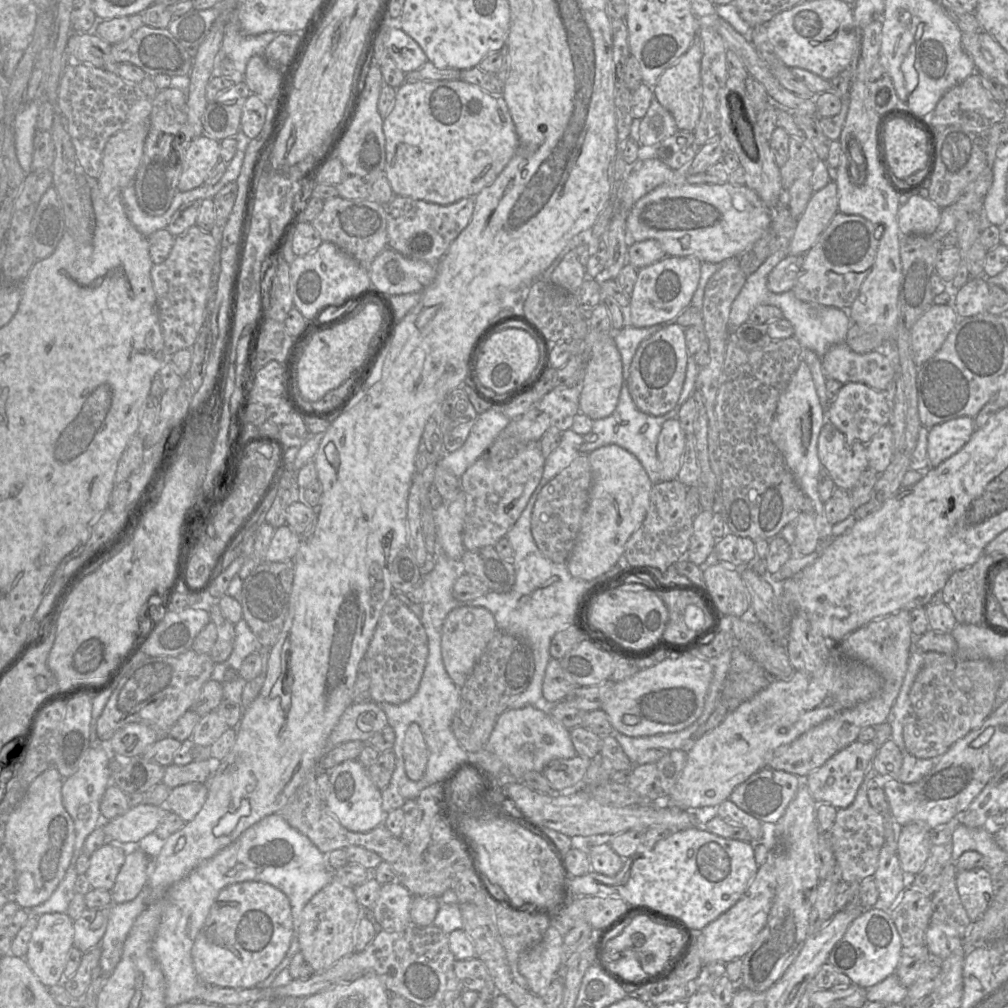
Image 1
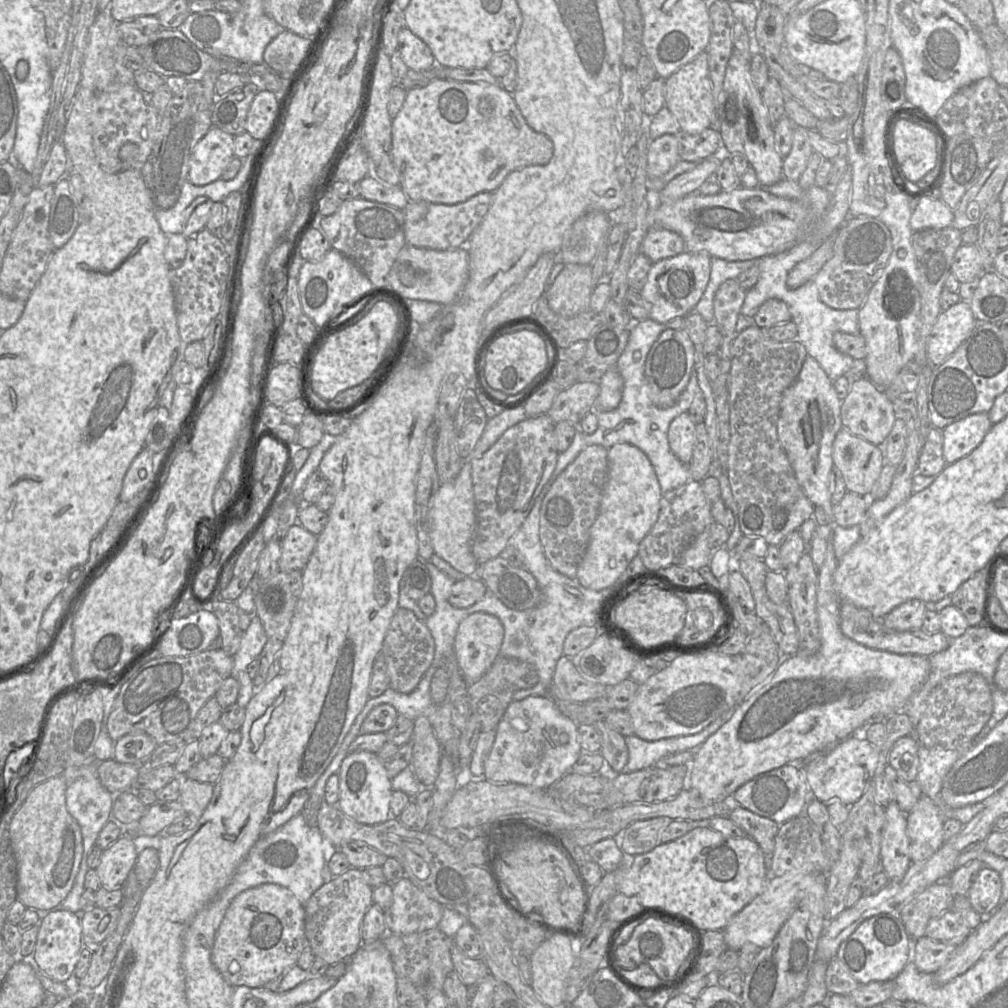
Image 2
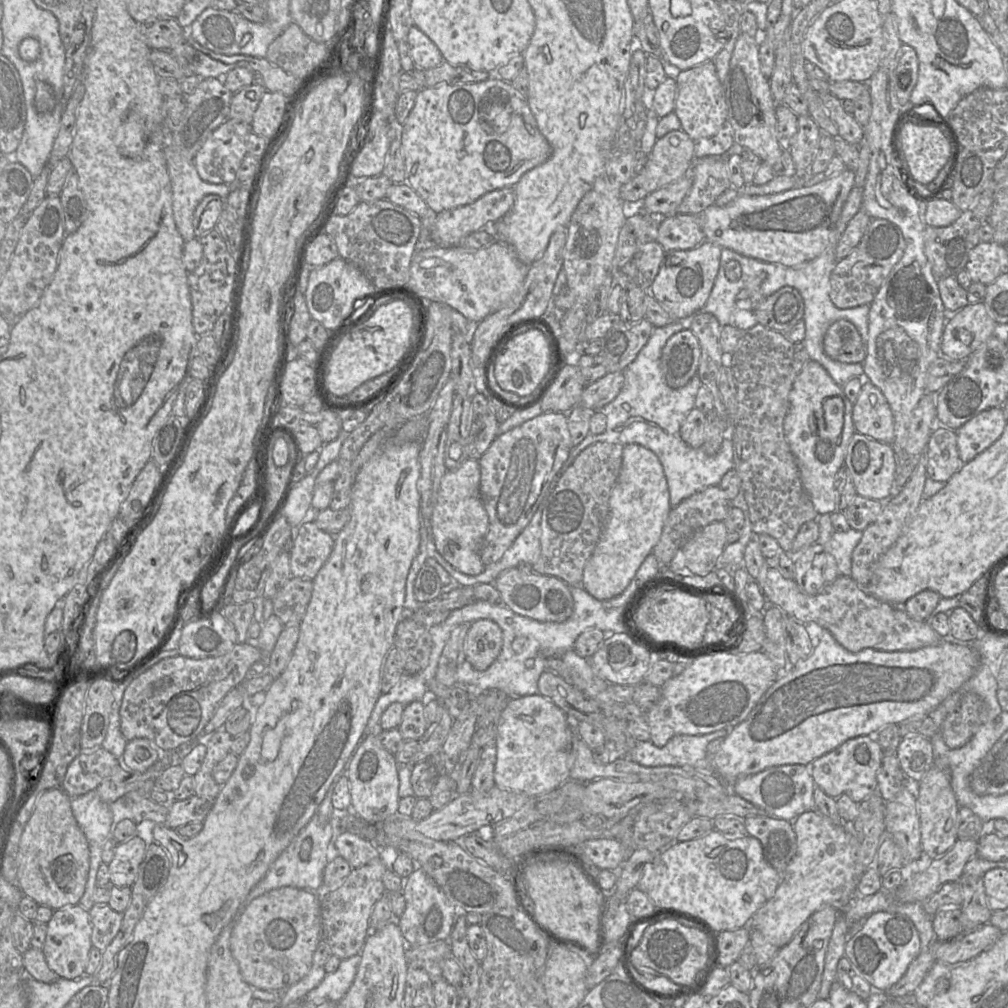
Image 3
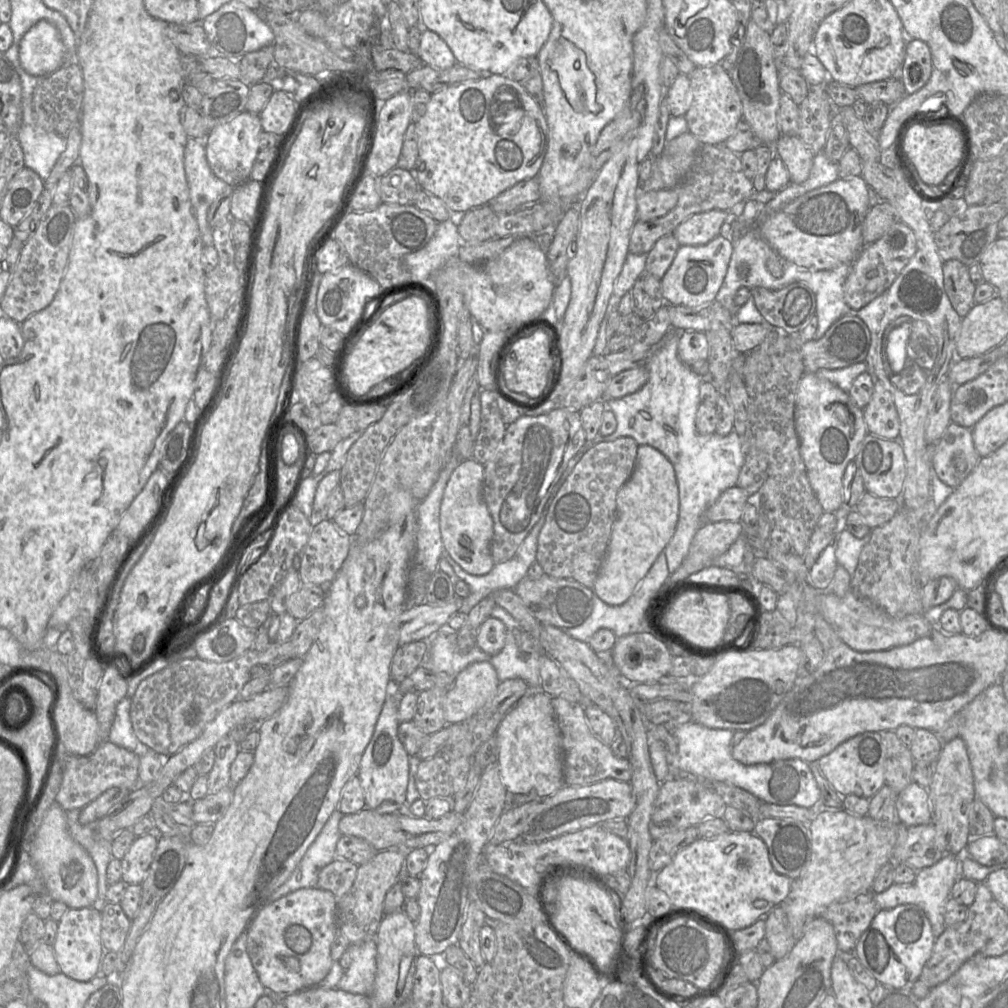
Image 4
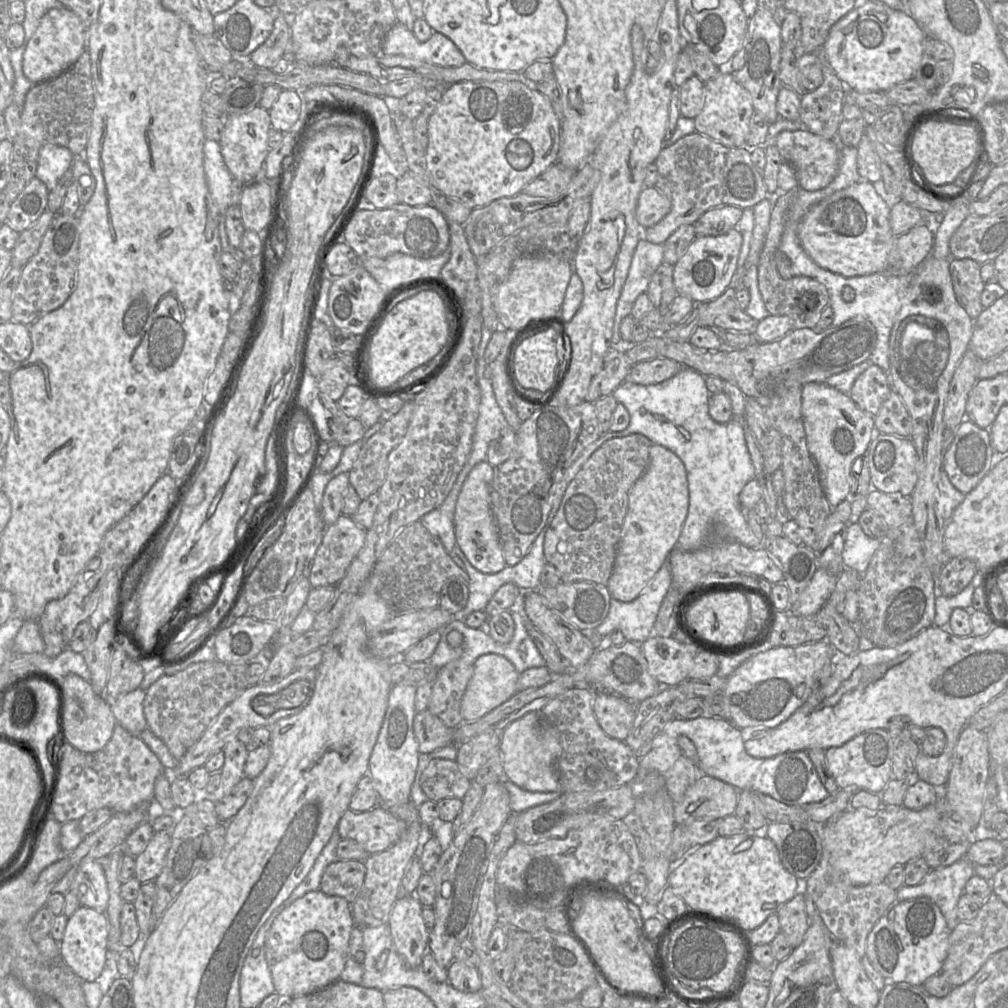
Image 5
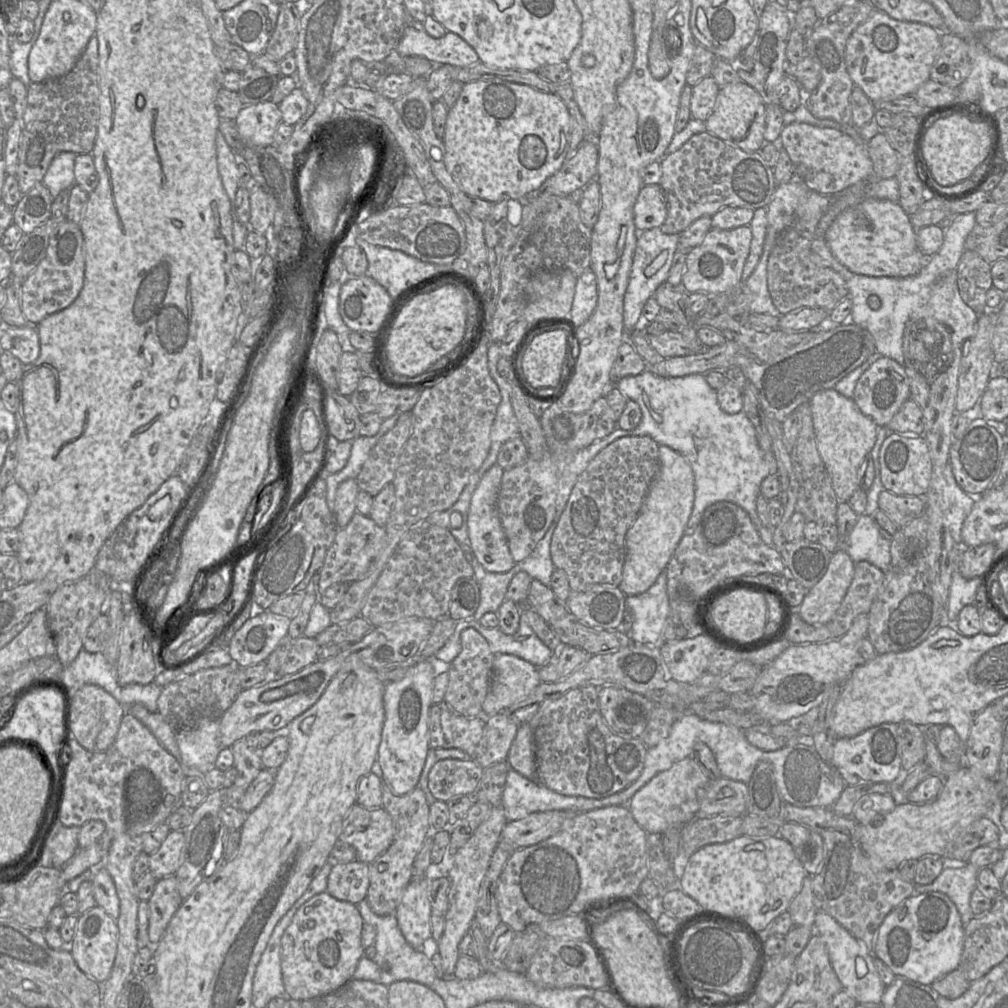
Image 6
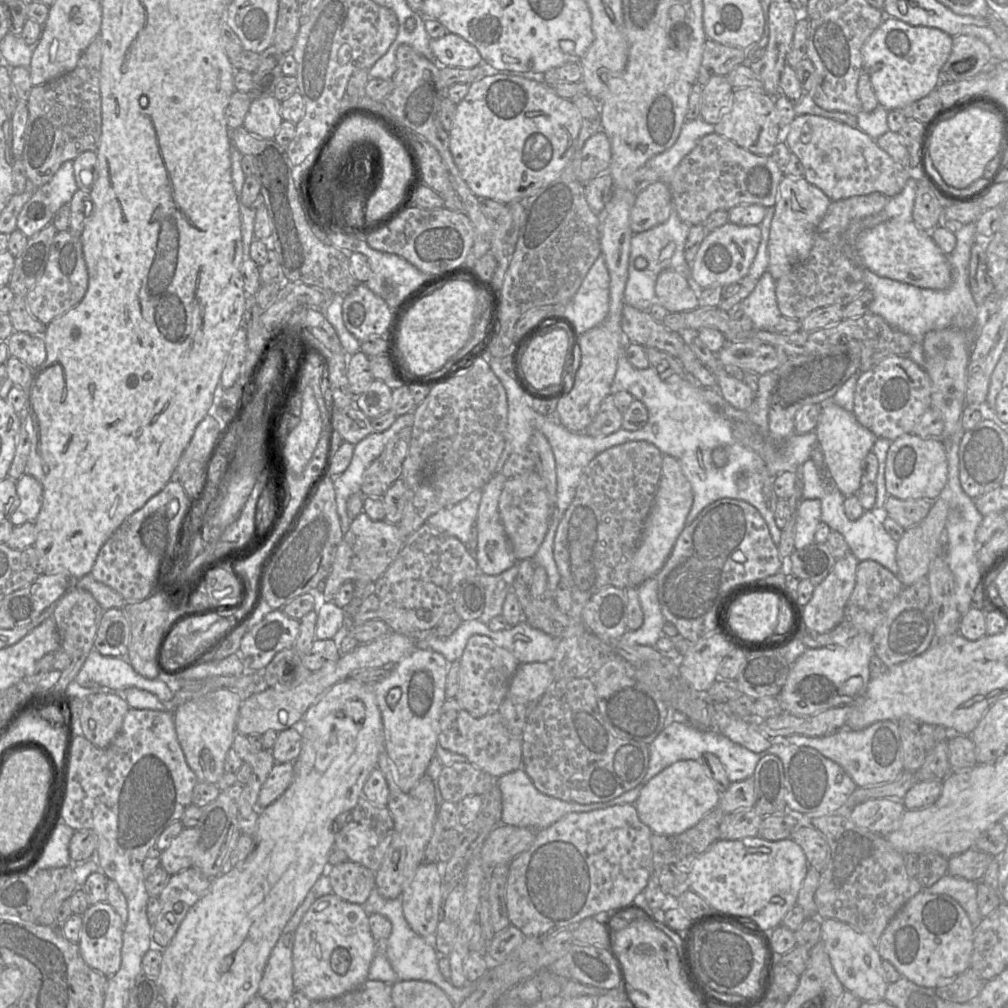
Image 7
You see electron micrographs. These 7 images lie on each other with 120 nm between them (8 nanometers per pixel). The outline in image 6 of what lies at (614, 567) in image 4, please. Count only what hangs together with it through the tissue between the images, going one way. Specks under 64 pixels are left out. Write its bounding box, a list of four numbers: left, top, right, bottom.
[619,445,694,596]

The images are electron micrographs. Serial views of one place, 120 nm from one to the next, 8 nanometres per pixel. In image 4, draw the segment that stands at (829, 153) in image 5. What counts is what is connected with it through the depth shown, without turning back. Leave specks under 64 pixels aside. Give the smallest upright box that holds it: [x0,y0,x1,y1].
[776,135,814,183]

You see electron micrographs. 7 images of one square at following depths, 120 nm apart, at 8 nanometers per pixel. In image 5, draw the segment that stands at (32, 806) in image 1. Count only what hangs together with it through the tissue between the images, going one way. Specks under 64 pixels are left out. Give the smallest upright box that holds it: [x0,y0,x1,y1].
[70,859,109,912]

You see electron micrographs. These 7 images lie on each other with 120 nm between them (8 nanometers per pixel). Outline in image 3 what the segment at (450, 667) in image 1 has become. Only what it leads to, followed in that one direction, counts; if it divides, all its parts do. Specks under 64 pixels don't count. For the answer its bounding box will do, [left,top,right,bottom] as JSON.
[465,619,503,671]

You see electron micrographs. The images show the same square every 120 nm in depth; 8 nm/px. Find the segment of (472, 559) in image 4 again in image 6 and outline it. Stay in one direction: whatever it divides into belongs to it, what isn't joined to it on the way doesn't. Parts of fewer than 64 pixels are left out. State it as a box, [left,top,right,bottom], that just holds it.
[467,464,516,573]

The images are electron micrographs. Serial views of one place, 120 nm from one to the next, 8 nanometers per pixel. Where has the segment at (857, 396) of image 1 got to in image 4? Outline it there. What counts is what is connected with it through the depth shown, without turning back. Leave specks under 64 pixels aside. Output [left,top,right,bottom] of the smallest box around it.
[863,377,900,440]

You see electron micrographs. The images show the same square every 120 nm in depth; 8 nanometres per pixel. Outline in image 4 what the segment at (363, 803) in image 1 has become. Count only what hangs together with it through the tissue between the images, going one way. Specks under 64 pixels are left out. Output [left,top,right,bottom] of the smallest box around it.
[358,681,409,813]

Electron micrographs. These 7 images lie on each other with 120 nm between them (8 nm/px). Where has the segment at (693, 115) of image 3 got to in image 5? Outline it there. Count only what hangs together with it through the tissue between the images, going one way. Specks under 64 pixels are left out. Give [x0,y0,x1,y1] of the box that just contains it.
[694,67,755,147]

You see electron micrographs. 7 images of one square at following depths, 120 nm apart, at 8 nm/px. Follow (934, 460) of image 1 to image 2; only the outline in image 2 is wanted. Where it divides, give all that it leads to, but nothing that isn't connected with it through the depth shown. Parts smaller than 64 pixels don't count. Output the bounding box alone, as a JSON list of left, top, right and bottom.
[942,413,992,464]

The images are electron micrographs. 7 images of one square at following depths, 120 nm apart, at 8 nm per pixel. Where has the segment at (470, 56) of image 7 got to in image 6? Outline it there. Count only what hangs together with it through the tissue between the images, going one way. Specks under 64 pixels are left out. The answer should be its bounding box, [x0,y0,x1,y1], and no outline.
[395,21,479,67]

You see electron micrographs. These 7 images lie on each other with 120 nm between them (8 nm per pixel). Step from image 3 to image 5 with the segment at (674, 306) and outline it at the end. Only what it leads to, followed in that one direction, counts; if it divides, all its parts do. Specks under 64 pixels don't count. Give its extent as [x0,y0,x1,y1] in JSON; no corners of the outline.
[673,229,742,304]

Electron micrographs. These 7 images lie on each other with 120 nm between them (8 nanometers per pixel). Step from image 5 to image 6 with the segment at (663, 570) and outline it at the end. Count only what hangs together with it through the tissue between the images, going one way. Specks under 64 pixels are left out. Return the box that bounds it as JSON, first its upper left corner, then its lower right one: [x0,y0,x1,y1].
[625,571,670,644]

